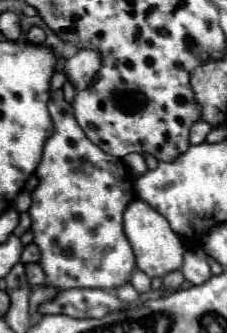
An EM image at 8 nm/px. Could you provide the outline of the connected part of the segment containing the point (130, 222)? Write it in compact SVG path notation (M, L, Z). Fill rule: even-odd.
M135 198L127 204L127 208L123 212L123 230L133 248L137 268L141 268L149 278L165 276L165 274L181 268L183 252L185 252L181 238L171 230L169 222L157 210L153 210L147 202Z

